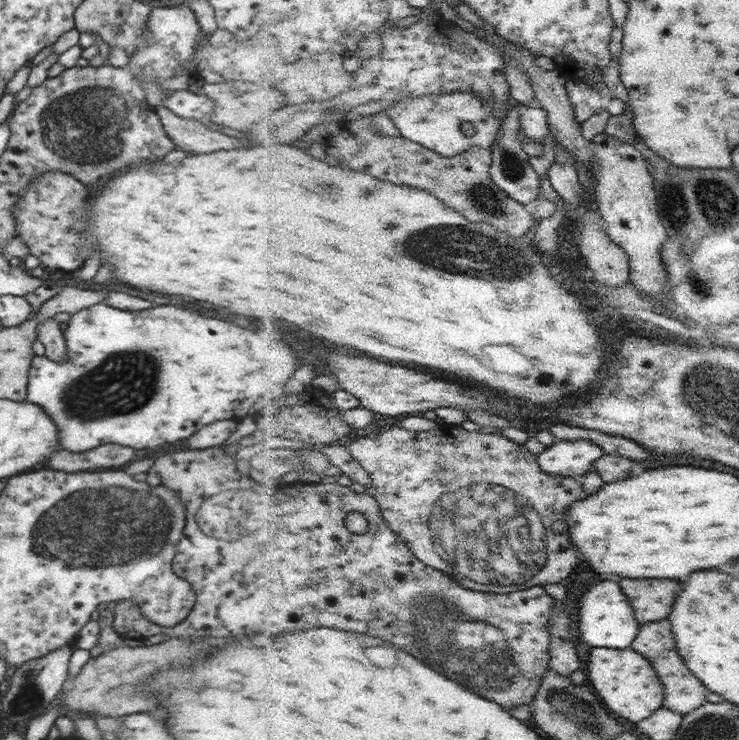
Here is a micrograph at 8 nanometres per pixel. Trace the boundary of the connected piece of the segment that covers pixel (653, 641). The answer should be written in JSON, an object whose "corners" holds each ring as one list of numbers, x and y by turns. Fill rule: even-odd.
{"corners":[[670,620,664,622,654,622,654,624,646,624,638,636,638,640,634,642,634,648,638,652,642,652,660,672,664,684,668,686,665,706,681,712,684,716,690,712,697,711,701,706,706,704,706,684,688,668,686,660,682,658,678,644,676,644,676,636,674,636,674,624]]}

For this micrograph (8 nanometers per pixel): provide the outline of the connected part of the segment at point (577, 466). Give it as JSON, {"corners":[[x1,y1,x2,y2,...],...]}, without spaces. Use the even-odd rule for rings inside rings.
{"corners":[[558,440,539,454,538,461,544,471,553,475,583,479,606,455,605,448,591,440]]}

